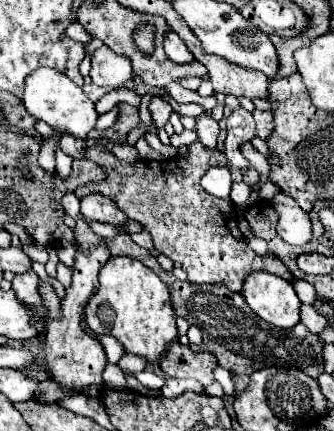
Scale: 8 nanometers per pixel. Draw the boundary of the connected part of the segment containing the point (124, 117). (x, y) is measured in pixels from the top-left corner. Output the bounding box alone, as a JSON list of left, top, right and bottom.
[87,103,139,141]

